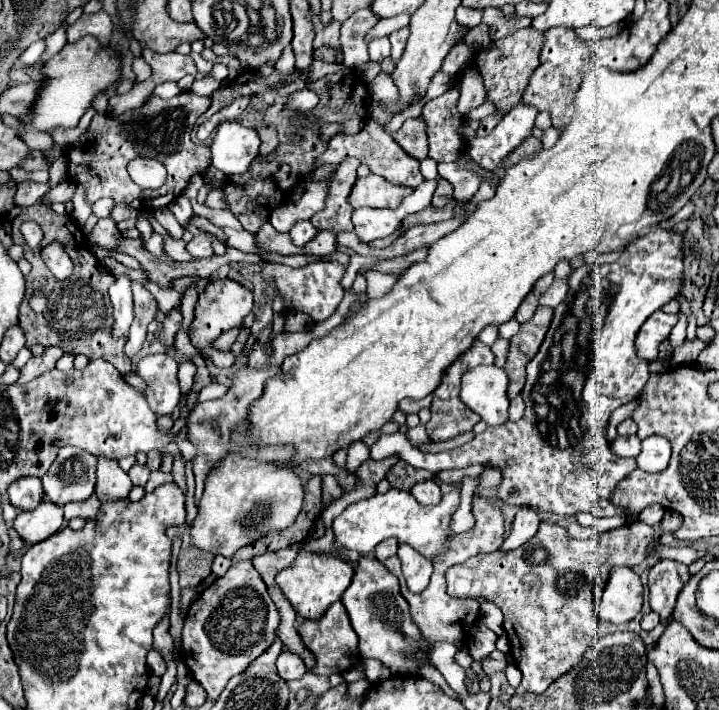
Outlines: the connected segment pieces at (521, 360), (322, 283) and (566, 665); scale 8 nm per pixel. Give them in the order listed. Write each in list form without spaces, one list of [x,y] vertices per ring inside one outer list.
[[[538,306],[532,320],[526,324],[520,324],[518,334],[510,338],[508,358],[506,358],[506,366],[504,366],[508,372],[508,378],[510,378],[508,398],[514,398],[522,390],[522,382],[526,380],[526,364],[538,352],[538,348],[544,340],[544,334],[550,326],[552,314],[554,314],[554,310],[550,310],[546,306]]]
[[[262,262],[260,266],[262,266],[264,278],[278,288],[284,308],[292,312],[308,314],[314,324],[320,324],[326,318],[330,318],[330,314],[334,314],[336,306],[344,296],[344,288],[340,280],[346,274],[346,266],[340,262],[316,262],[304,268],[288,268],[284,264],[272,264],[272,262]]]
[[[542,522],[538,532],[516,550],[510,552],[490,552],[490,554],[478,554],[464,564],[452,566],[446,572],[448,580],[448,594],[458,598],[470,598],[470,596],[482,596],[498,604],[504,612],[504,630],[510,640],[510,654],[514,658],[514,664],[522,672],[522,682],[516,688],[518,694],[544,692],[558,676],[566,674],[572,666],[576,666],[590,646],[590,642],[596,638],[596,626],[598,616],[594,614],[594,600],[592,600],[592,588],[594,580],[608,580],[610,572],[618,566],[636,566],[648,556],[648,546],[654,542],[654,532],[644,522],[628,522],[622,528],[598,534],[588,540],[574,540],[568,536],[568,532],[562,526],[554,526],[550,522]]]

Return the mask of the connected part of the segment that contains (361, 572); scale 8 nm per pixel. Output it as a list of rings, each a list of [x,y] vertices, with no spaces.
[[[360,556],[354,568],[354,578],[342,596],[342,604],[348,610],[352,628],[360,638],[360,654],[364,658],[376,658],[390,666],[392,674],[418,674],[422,662],[406,660],[404,650],[420,648],[420,634],[414,626],[408,602],[400,594],[400,584],[394,574],[390,574],[384,564],[372,556]]]

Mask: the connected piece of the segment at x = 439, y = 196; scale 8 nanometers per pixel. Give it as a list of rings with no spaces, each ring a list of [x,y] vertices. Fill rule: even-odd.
[[[441,179],[433,194],[431,205],[437,209],[443,209],[453,199],[453,187],[446,180]]]

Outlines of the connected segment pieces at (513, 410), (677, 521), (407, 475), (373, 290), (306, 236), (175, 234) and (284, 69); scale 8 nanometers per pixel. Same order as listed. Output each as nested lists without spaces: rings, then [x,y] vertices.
[[[516,396],[512,402],[510,402],[510,408],[508,408],[508,420],[514,422],[518,418],[522,418],[522,412],[524,412],[524,402],[520,396]]]
[[[670,510],[667,511],[661,521],[662,534],[675,532],[682,524],[682,518],[678,514],[670,512]]]
[[[399,460],[396,465],[386,474],[386,479],[392,488],[398,488],[410,491],[418,480],[426,480],[432,478],[434,474],[426,472],[424,469],[416,470],[412,466],[406,464],[404,461]]]
[[[370,270],[366,272],[366,292],[368,292],[368,298],[380,298],[382,294],[390,292],[392,286],[394,286],[396,278],[392,274],[384,274],[384,272],[376,272],[376,270]]]
[[[309,220],[297,222],[290,230],[289,235],[298,247],[303,248],[317,234],[316,229]]]
[[[163,207],[155,210],[154,215],[157,221],[174,239],[178,240],[182,238],[184,230],[168,208]]]
[[[290,46],[282,52],[282,58],[278,60],[278,64],[276,64],[274,68],[276,68],[280,74],[288,74],[288,70],[294,70],[294,53]]]

